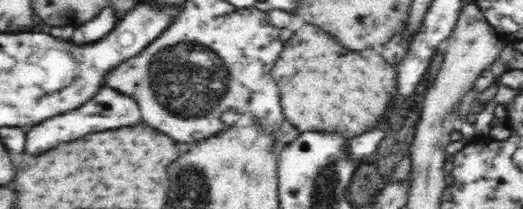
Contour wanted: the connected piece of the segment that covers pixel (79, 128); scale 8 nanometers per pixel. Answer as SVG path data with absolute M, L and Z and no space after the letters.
M102 87L93 96L88 101L84 101L82 105L67 110L66 113L54 115L52 119L46 119L46 121L38 123L36 127L32 126L31 131L26 134L26 137L28 137L28 151L42 151L42 149L58 145L60 141L78 139L78 137L82 137L86 133L94 133L94 131L136 127L142 121L138 105L134 101L130 101L131 97L122 95L113 89Z

